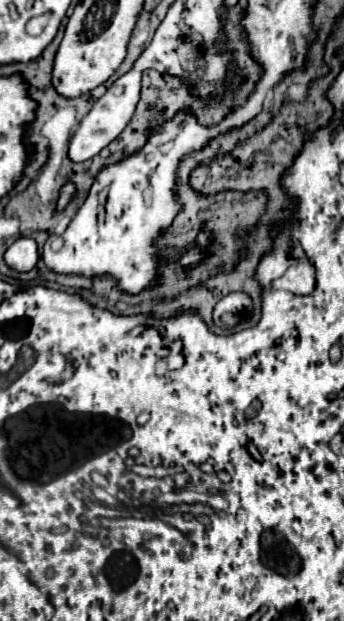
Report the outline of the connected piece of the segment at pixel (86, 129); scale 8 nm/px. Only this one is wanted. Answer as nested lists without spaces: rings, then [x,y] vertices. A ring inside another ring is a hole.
[[[131,69],[129,73],[125,73],[123,77],[119,77],[105,91],[105,95],[101,99],[95,101],[95,105],[91,107],[91,111],[87,113],[87,117],[79,123],[75,135],[69,141],[69,157],[73,161],[87,161],[87,159],[95,157],[103,147],[107,147],[113,139],[119,137],[119,133],[131,121],[131,117],[135,113],[135,107],[139,103],[139,81],[141,81],[141,75]]]

